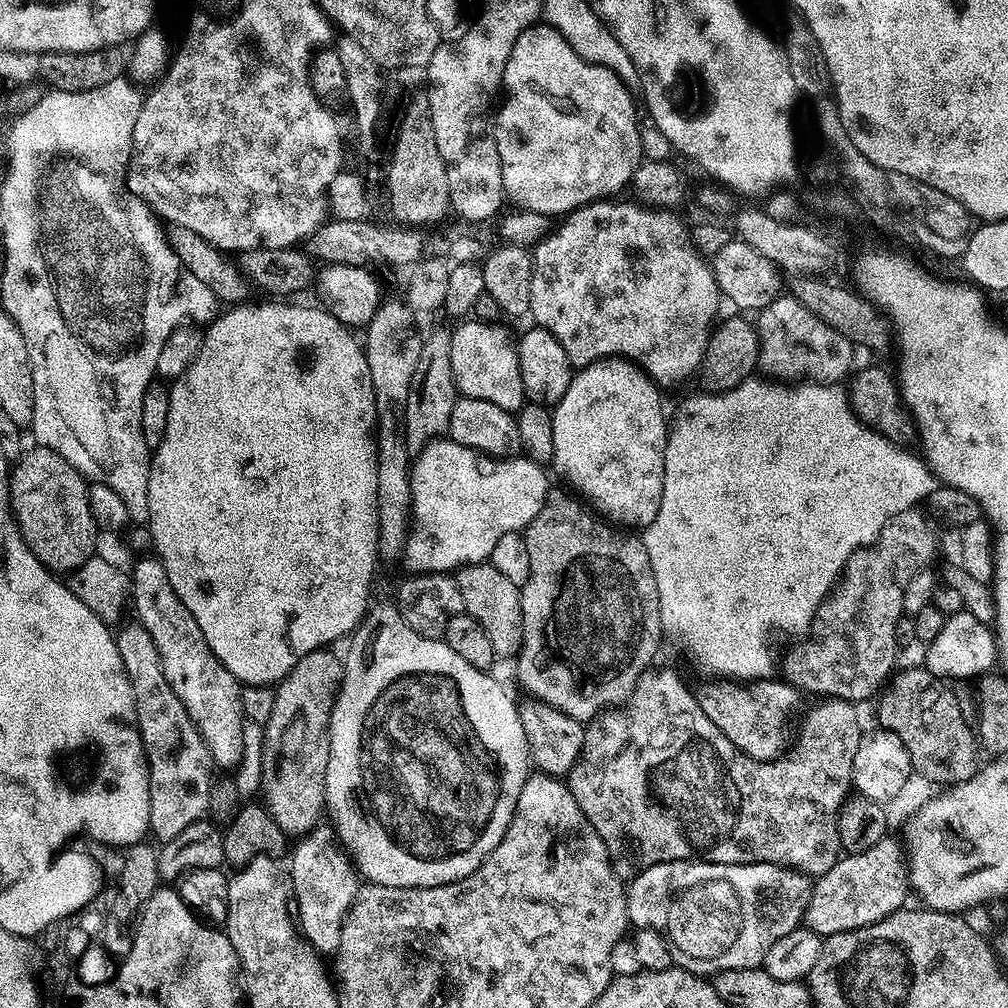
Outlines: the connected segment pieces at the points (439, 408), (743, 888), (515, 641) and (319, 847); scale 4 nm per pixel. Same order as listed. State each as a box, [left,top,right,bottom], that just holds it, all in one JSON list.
[[404,328,458,454],[626,860,810,974],[454,563,522,657],[290,826,358,945]]

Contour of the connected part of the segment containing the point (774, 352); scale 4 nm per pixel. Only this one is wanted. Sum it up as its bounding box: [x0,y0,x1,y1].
[754,294,854,384]

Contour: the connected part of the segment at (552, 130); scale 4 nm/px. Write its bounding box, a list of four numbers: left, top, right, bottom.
[494,22,644,218]

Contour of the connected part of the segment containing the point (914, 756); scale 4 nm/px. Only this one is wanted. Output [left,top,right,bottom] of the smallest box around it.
[879,666,982,786]

